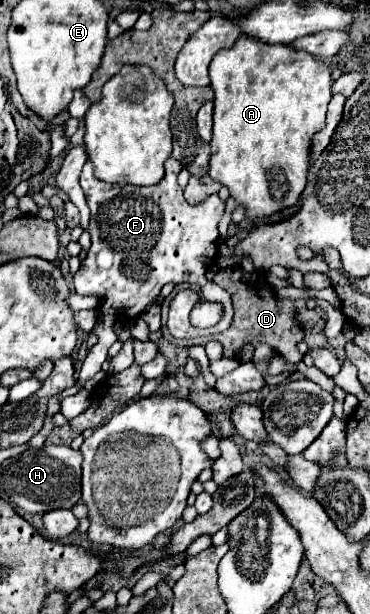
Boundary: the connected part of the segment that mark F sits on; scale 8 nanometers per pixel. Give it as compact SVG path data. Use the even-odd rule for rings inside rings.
M176 158L166 160L166 176L152 186L116 186L106 184L94 176L92 162L86 162L80 174L80 186L86 194L92 218L90 218L90 236L92 246L88 250L82 268L74 276L74 290L78 294L96 294L102 304L98 308L98 322L94 334L98 334L98 344L88 352L82 370L80 382L84 384L96 372L102 370L104 360L108 358L108 348L118 340L114 324L132 322L140 312L160 294L166 284L196 284L202 290L218 288L218 302L224 306L224 314L216 324L216 332L224 332L232 322L232 300L224 288L206 280L206 270L218 256L218 222L224 214L224 202L218 196L210 196L198 206L190 206L184 200L182 188L176 182L180 172L180 162Z

